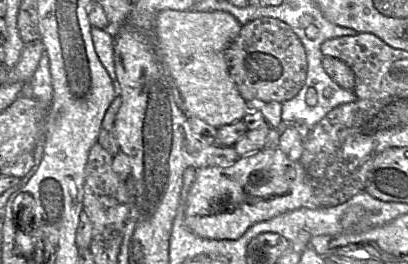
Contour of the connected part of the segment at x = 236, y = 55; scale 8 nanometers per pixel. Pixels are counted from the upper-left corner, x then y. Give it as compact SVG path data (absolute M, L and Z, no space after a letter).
M262 17L243 25L238 36L226 50L225 60L229 75L245 101L254 99L280 103L288 101L302 89L308 70L306 52L298 36L286 23L271 17Z

